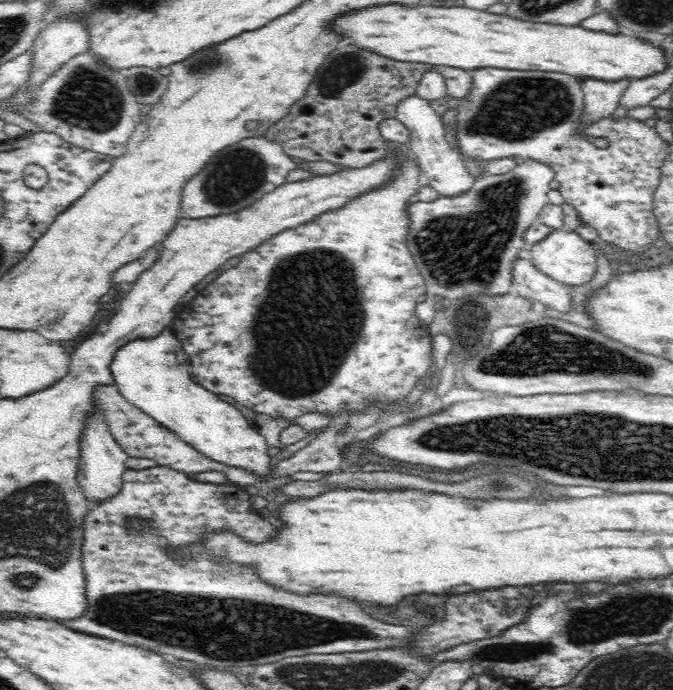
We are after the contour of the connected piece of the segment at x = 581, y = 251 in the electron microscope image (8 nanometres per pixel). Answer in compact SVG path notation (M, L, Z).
M549 228L546 234L532 242L530 246L531 263L544 274L551 276L561 284L581 285L591 279L596 267L595 251L580 235L563 232L562 228Z

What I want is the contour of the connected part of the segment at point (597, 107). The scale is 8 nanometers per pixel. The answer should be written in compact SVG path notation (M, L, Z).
M595 76L578 77L578 84L583 93L584 113L587 116L604 116L614 112L620 103L620 96L628 86L628 76L622 78L596 78Z

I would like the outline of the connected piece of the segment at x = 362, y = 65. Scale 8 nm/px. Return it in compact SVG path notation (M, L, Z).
M338 40L320 60L304 96L264 136L280 143L282 151L293 159L364 164L391 144L378 133L376 122L392 117L392 104L415 92L416 80L424 68L424 63L392 60Z

